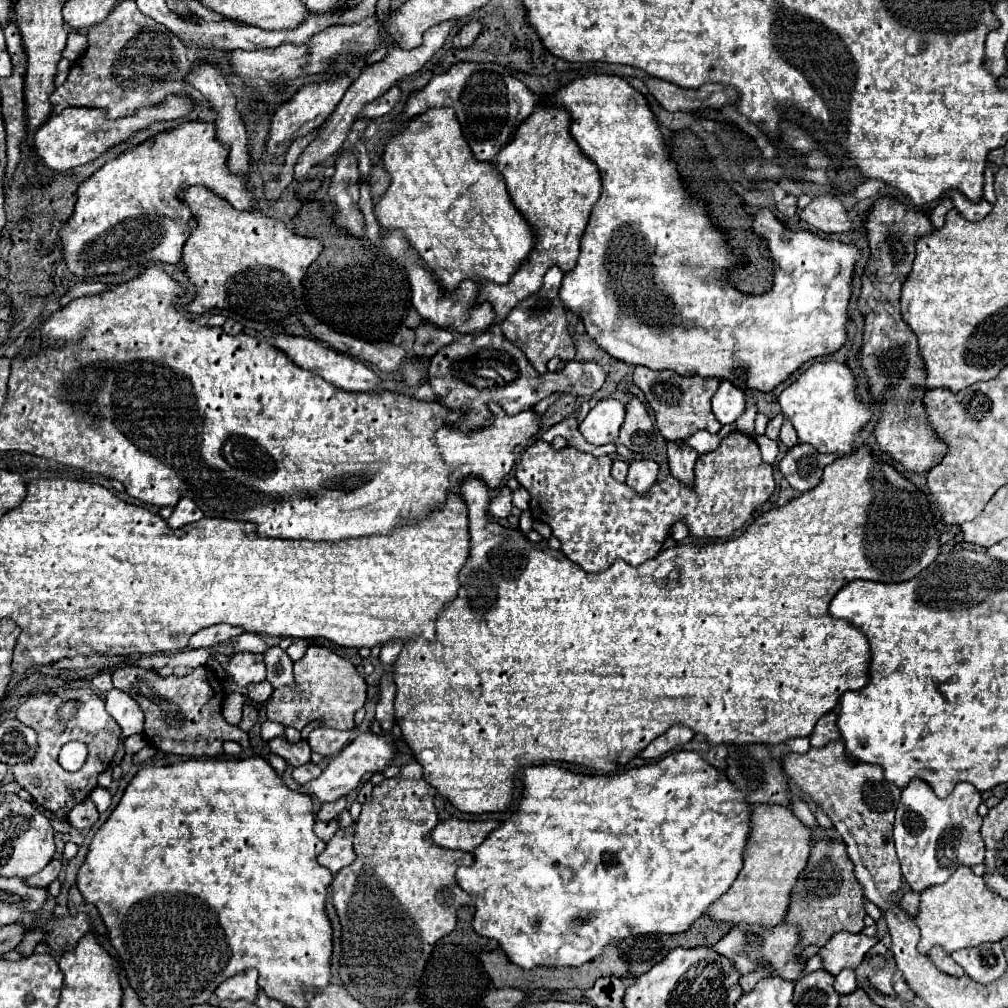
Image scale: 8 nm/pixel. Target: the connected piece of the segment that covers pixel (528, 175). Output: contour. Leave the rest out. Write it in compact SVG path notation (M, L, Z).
M546 105L536 107L534 115L530 115L516 129L510 143L498 153L496 165L498 165L500 175L504 177L504 183L506 183L506 189L508 189L508 195L510 195L514 207L524 215L524 219L530 223L530 227L534 227L536 245L530 251L530 255L524 259L524 263L520 263L516 275L512 275L512 279L508 283L504 283L504 285L480 283L480 303L492 303L492 309L494 309L492 325L500 325L516 305L520 305L526 297L534 295L542 287L542 277L548 271L548 267L556 265L564 273L572 271L572 267L576 265L578 253L580 253L580 239L584 235L592 205L598 201L600 189L602 189L598 169L580 151L578 143L570 135L570 115L564 109L548 109Z

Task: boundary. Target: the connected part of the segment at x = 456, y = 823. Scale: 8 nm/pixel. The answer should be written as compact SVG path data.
M444 819L440 821L434 831L432 839L446 849L460 849L460 851L474 851L490 831L494 831L500 823L496 819L486 821L464 821L464 819Z

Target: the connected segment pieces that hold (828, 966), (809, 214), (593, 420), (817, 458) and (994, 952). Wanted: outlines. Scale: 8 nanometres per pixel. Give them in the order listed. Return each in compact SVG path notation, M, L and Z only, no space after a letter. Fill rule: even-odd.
M836 933L822 949L820 957L824 959L824 969L832 975L838 975L842 969L856 969L870 947L878 943L876 937L866 937L864 933L852 935L852 933Z
M832 195L814 197L814 201L806 209L802 209L802 219L824 233L844 233L852 229L846 207Z
M600 399L586 419L580 423L580 433L586 441L594 445L606 445L614 443L618 439L620 425L626 415L626 405L618 399Z
M798 443L796 447L788 449L788 453L780 459L778 467L786 481L798 493L814 489L822 479L824 465L832 463L836 455L822 455L812 445Z
M986 943L976 947L966 947L952 953L952 959L966 971L966 975L976 983L992 983L1006 969L1006 959L1000 943Z

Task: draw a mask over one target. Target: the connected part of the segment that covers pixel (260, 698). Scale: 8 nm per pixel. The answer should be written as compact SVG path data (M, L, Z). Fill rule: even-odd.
M262 681L262 683L250 685L250 687L246 689L246 697L248 697L248 701L254 703L254 705L264 705L266 699L272 695L272 691L274 691L274 687L272 687L268 681Z

